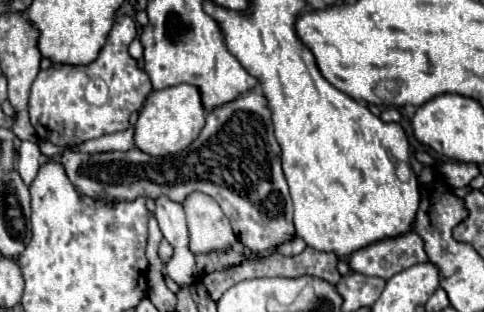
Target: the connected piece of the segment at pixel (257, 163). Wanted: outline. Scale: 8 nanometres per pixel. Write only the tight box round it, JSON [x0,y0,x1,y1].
[58,90,294,252]

